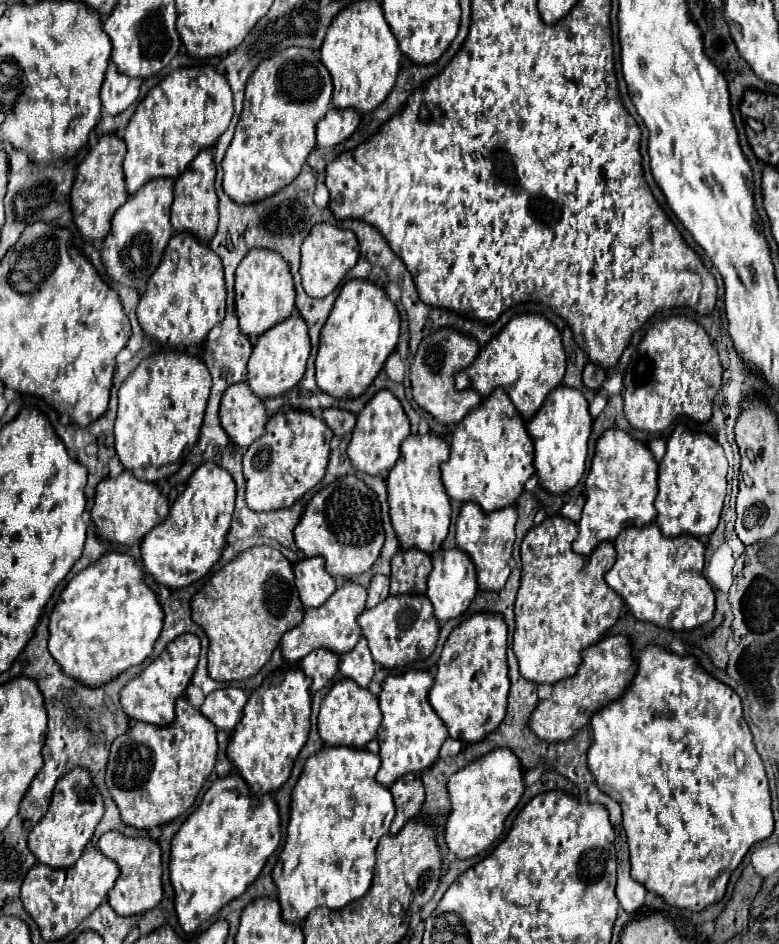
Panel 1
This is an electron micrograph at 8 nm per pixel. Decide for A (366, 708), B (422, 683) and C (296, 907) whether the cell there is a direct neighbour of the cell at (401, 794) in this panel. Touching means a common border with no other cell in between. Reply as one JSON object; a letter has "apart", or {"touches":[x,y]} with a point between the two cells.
{"A":"apart","B":{"touches":[403,775]},"C":{"touches":[394,807]}}

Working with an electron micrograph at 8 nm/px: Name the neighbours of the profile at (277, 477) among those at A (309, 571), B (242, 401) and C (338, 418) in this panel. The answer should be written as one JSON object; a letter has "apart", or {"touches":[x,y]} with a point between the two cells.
{"A":"apart","B":{"touches":[260,436]},"C":{"touches":[328,427]}}

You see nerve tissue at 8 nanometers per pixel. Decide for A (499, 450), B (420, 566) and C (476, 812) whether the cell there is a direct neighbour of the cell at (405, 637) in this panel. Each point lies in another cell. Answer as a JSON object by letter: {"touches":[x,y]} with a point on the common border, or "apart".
{"A":"apart","B":{"touches":[407,594]},"C":"apart"}

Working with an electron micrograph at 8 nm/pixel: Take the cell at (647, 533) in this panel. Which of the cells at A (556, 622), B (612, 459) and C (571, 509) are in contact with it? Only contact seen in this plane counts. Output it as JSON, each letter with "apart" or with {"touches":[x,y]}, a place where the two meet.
{"A":{"touches":[608,570]},"B":{"touches":[632,525]},"C":"apart"}

